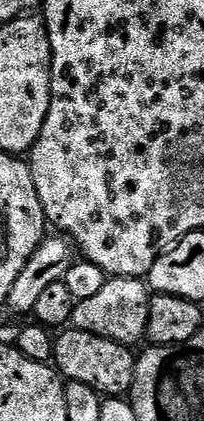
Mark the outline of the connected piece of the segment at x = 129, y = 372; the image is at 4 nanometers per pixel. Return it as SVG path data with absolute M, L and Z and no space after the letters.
M63 330L58 333L55 340L53 364L60 377L66 378L70 382L85 382L85 386L93 386L93 390L97 390L99 395L104 398L123 398L130 393L135 377L136 359L136 353L128 345L118 344L109 338L101 338L97 334Z

